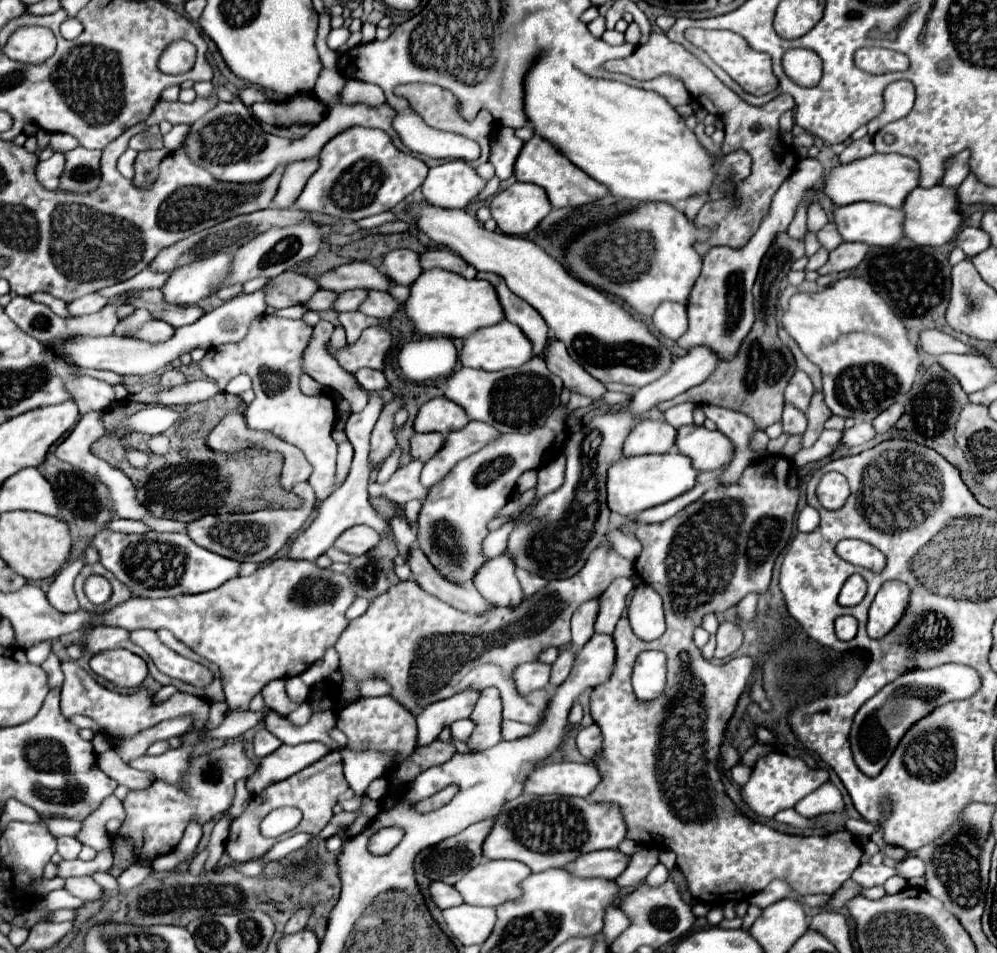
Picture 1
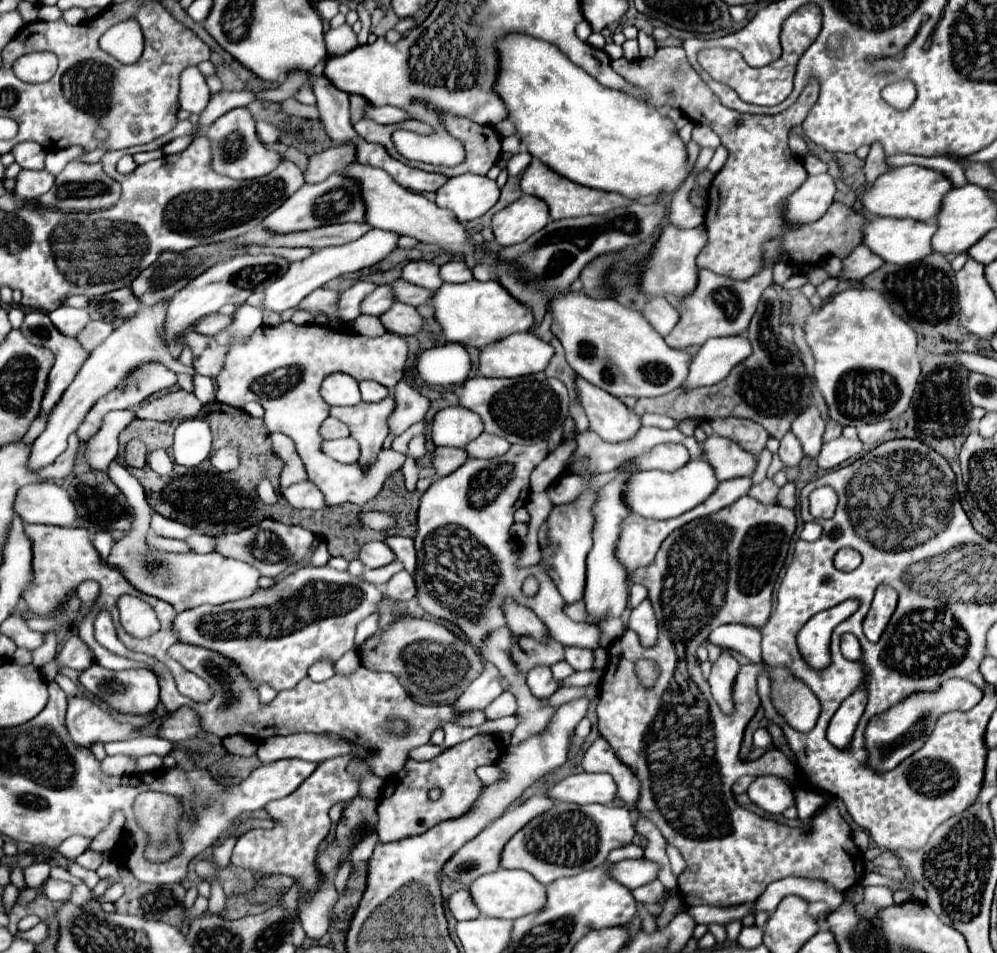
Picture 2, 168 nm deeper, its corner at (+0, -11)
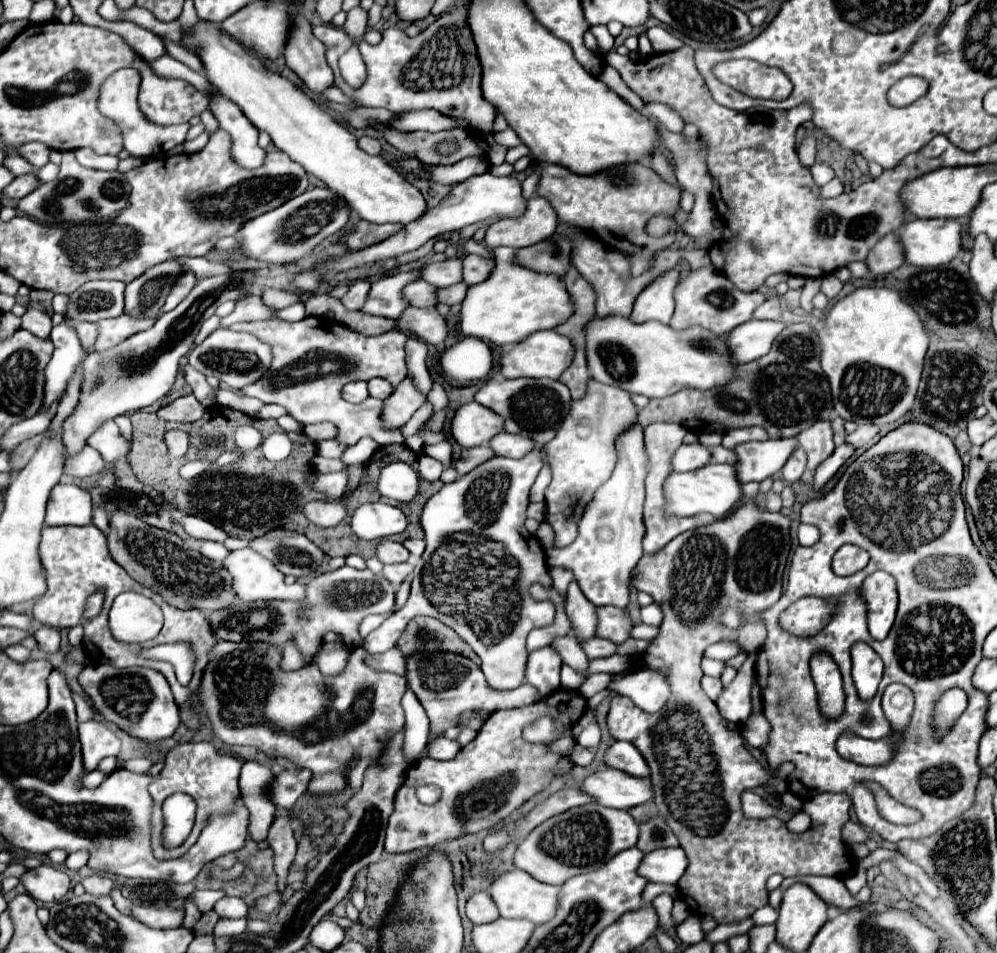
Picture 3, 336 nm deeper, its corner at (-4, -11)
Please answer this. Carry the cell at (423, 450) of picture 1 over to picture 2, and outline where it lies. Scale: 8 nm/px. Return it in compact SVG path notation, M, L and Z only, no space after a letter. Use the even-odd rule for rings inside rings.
M437 447L435 457L433 457L433 467L437 471L437 477L449 475L455 469L459 469L465 461L469 459L469 453L465 449L455 449L455 447Z

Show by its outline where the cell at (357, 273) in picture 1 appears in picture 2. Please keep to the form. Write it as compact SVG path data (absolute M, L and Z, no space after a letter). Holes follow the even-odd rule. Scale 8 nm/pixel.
M399 279L395 283L391 283L393 291L395 291L395 297L401 301L401 303L407 303L407 305L413 305L413 307L419 307L419 305L425 305L431 301L433 297L433 291L429 289L423 289L423 287L417 287L405 279Z

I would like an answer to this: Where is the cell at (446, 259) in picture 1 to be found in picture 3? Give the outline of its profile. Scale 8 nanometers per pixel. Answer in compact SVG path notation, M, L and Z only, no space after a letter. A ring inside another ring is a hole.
M467 255L463 259L463 281L469 285L481 283L483 279L489 277L493 269L493 263L489 259L483 259L479 255Z

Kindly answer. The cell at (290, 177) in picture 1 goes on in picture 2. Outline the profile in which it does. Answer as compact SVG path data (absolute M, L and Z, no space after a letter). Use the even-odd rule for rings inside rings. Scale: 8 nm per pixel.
M345 143L345 145L339 145L339 147L331 147L327 151L311 155L307 171L305 171L305 181L307 183L325 181L331 173L341 171L347 163L355 161L355 155L357 155L357 149L351 143Z

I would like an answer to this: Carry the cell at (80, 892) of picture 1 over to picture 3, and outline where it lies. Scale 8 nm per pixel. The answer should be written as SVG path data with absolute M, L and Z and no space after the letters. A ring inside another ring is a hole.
M51 865L29 869L21 883L33 899L43 903L57 903L69 893L69 875Z

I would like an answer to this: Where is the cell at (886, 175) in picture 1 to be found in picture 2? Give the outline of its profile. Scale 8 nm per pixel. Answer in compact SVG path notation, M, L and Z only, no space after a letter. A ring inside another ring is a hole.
M907 165L897 167L887 175L881 175L873 187L865 187L863 205L871 215L881 217L909 217L909 219L937 217L941 203L951 189L953 189L951 179L945 177L941 171L925 169L919 165Z

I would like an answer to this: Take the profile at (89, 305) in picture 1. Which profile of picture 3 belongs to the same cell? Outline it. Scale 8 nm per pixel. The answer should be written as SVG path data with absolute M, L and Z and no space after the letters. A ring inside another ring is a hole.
M63 319L51 329L51 341L55 345L53 359L45 367L45 401L43 407L61 399L67 381L71 379L77 363L83 359L83 349L75 331L75 321Z

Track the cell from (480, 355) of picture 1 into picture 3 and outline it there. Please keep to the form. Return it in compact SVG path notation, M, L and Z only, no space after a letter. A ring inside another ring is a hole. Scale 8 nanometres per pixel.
M537 331L529 335L527 339L519 341L511 349L507 349L501 359L499 359L499 373L507 379L517 379L517 377L549 377L549 379L559 379L559 375L571 365L573 359L573 345L567 337L557 335L555 331Z

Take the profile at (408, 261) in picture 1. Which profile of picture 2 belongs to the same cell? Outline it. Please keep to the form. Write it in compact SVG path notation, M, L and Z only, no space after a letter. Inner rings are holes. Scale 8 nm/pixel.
M411 261L405 265L403 269L403 277L419 287L437 291L437 287L443 285L443 281L439 279L439 265L431 263L431 261Z

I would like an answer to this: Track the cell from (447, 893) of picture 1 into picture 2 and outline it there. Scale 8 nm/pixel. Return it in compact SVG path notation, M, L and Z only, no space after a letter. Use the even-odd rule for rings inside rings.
M461 889L461 891L451 895L449 909L451 909L451 913L453 913L453 917L457 921L467 921L467 919L481 917L481 913L479 913L477 905L473 903L473 897L471 897L471 893L467 889Z

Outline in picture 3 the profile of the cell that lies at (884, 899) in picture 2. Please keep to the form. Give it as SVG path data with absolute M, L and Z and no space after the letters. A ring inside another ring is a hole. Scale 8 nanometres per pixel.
M807 875L807 877L791 877L791 879L783 879L781 883L781 891L787 891L791 885L795 883L805 883L809 885L827 905L833 905L833 907L839 907L843 911L849 911L853 909L859 901L869 901L871 897L871 887L863 887L859 891L857 897L849 895L849 891L845 889L843 881L839 877L815 877L815 875Z

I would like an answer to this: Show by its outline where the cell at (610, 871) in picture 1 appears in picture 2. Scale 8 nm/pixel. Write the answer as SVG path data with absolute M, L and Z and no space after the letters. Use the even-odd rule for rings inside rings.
M645 857L633 859L633 861L621 861L611 869L611 875L629 889L655 881L657 873L659 873L659 863L649 861Z

